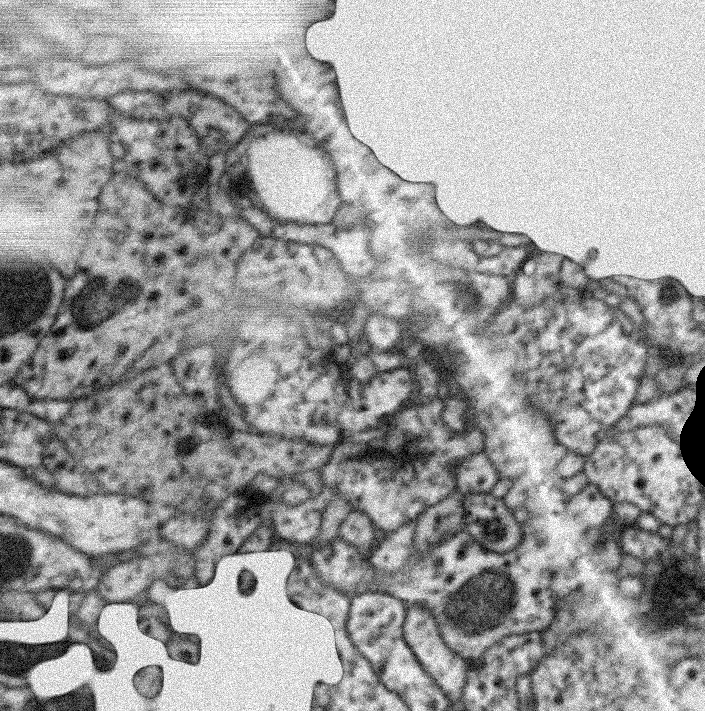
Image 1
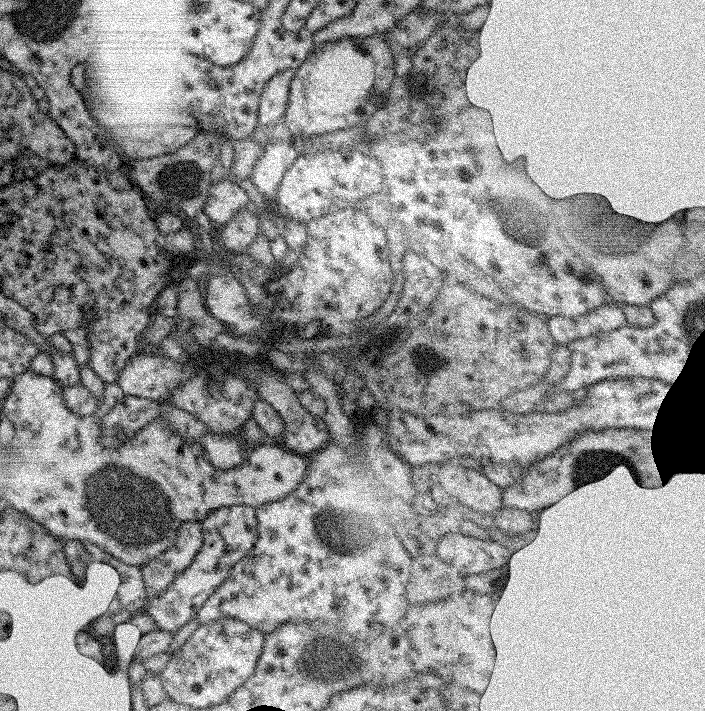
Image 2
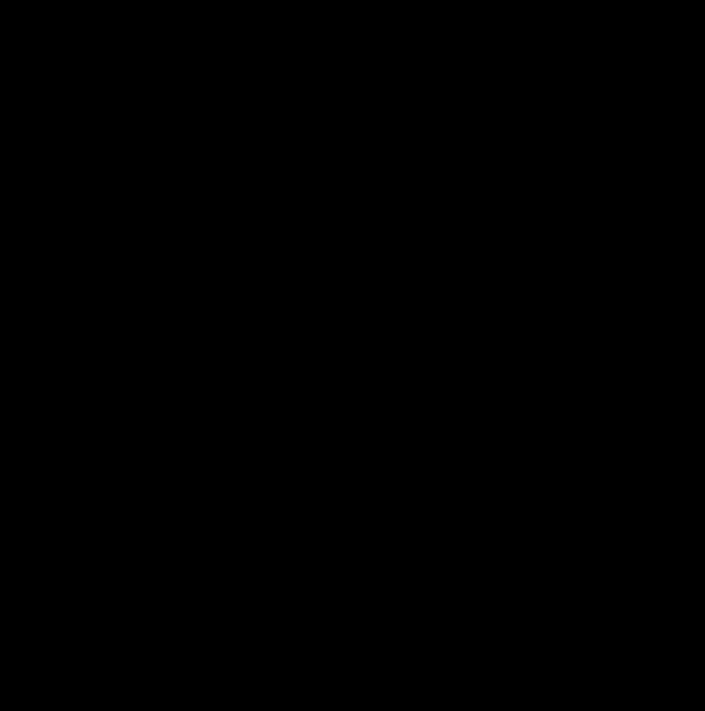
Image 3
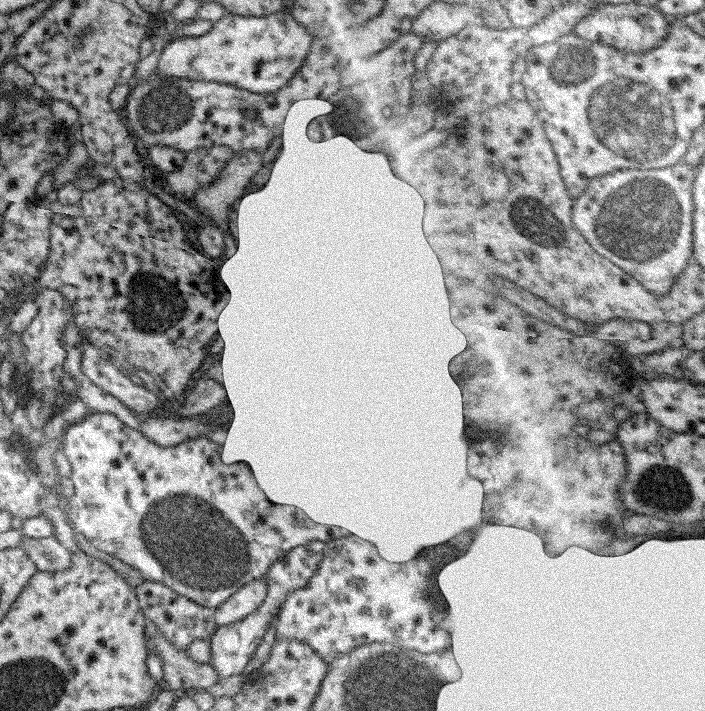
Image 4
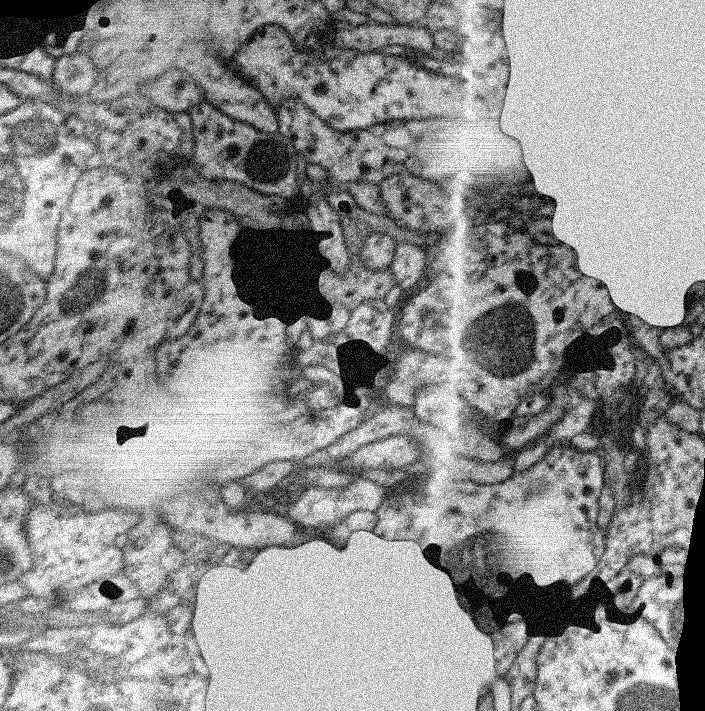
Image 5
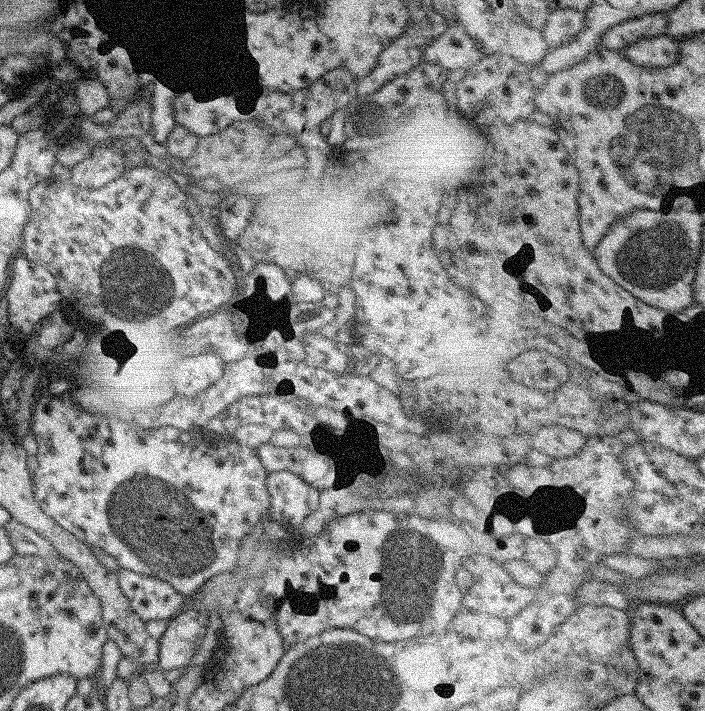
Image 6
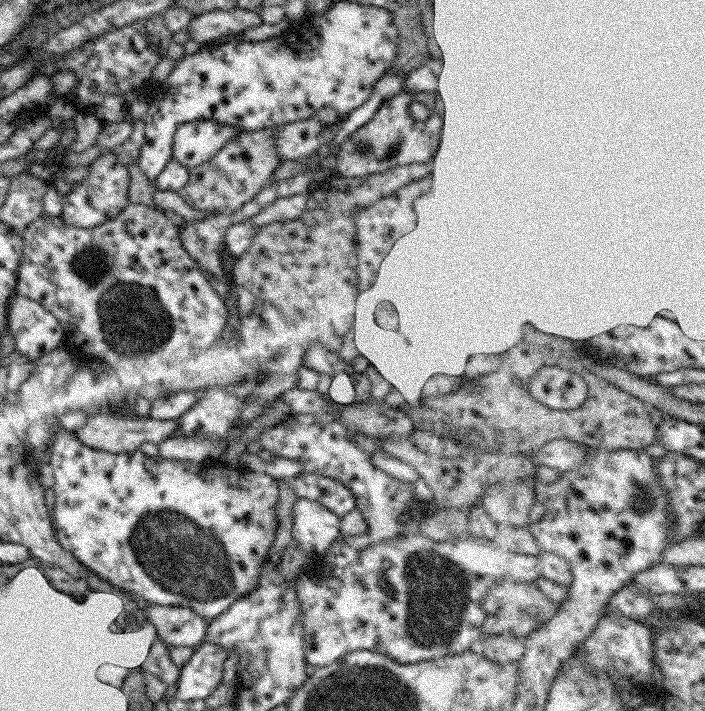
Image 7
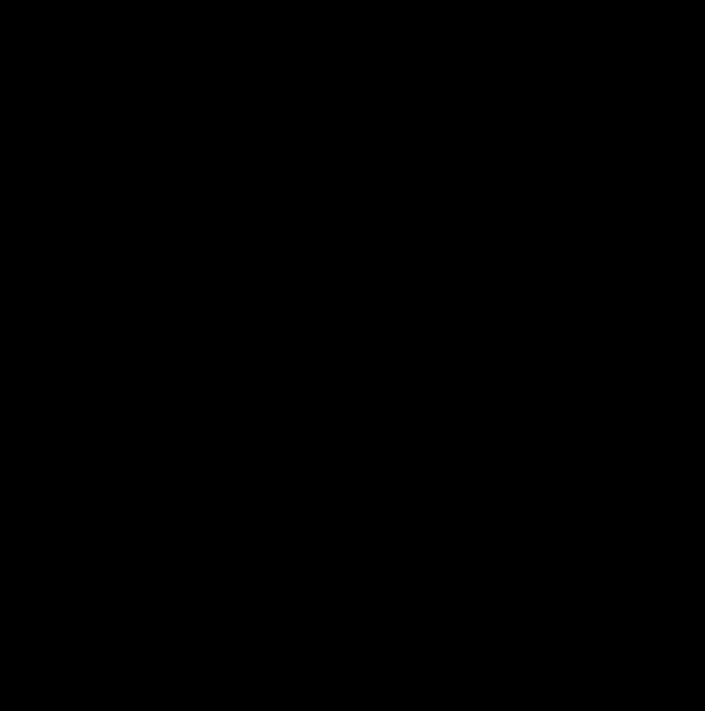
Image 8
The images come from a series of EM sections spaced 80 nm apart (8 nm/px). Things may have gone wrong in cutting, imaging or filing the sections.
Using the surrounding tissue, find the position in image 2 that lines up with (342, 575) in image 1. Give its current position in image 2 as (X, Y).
(266, 483)

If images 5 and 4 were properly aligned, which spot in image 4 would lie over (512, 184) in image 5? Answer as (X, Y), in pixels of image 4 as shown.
(105, 141)

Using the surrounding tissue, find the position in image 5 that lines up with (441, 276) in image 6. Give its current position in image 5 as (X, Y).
(196, 319)

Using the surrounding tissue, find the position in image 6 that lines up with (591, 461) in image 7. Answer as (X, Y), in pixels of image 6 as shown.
(574, 446)

